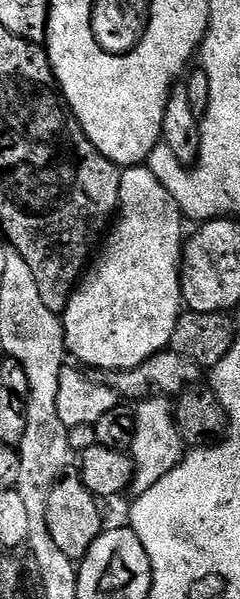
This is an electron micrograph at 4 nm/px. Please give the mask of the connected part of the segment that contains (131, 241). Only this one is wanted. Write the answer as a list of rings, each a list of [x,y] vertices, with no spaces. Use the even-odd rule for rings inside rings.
[[[148,165],[131,166],[121,170],[121,187],[119,188],[119,213],[115,218],[115,225],[108,231],[99,253],[92,259],[91,265],[84,271],[83,277],[77,283],[77,289],[73,291],[69,298],[69,306],[63,315],[63,325],[65,327],[65,344],[70,351],[77,353],[76,361],[84,367],[99,366],[108,372],[118,370],[130,370],[135,366],[141,366],[153,354],[160,354],[173,341],[173,333],[177,327],[177,319],[183,313],[183,303],[181,301],[181,251],[183,249],[183,234],[181,238],[181,219],[183,213],[172,198],[170,192],[165,187],[165,182],[160,182],[149,170]]]

